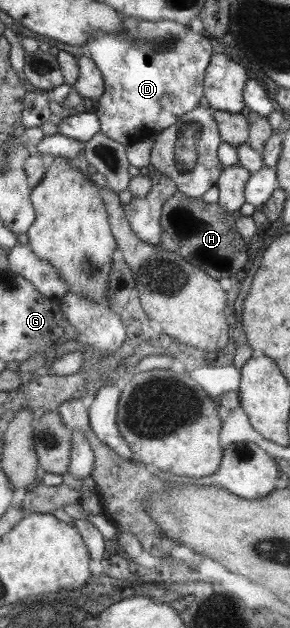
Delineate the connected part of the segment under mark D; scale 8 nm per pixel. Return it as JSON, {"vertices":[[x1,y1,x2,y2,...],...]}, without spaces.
{"vertices":[[122,16,122,23,123,29,120,27,120,32,110,33,100,31,95,35,92,35,90,40,85,42,83,48,84,52,92,59,92,62,96,65,96,68,103,76,103,92,94,102,96,110,93,112,99,119,99,132,105,134,108,138,114,140,114,142,118,142,118,144,127,147,128,145,137,143,141,139,146,138,151,133,167,129,169,126,174,125,184,113,190,113,191,110,198,107,198,102,200,102,200,98,203,97,203,78,205,77,204,68,207,68,209,65,208,60,211,60,212,50,210,50,210,42,206,40,205,36,202,36,200,33,194,34,194,32,190,32,190,30,186,28,186,25,173,20,152,22,141,18,124,18,124,16]]}

